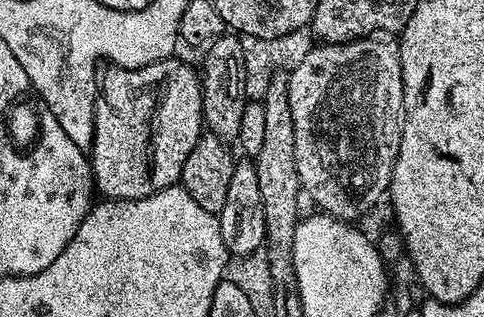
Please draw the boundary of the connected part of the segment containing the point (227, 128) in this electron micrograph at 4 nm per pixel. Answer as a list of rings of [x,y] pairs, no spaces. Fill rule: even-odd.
[[[223,34],[204,49],[200,75],[202,78],[202,119],[209,135],[219,138],[236,138],[240,134],[240,121],[248,103],[245,92],[244,53],[239,37]]]

